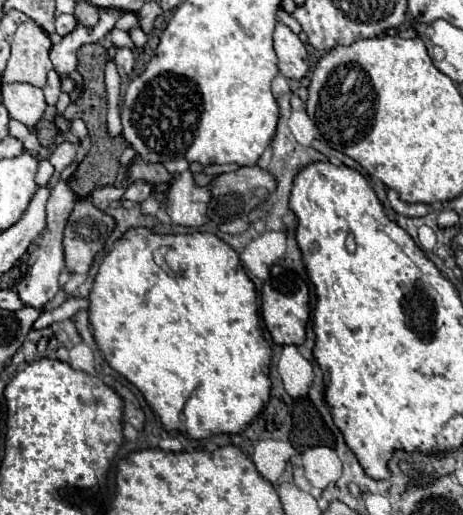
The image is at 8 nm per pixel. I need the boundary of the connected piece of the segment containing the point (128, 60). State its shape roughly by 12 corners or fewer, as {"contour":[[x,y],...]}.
{"contour":[[117,49],[115,65],[121,77],[133,73],[131,49]]}

